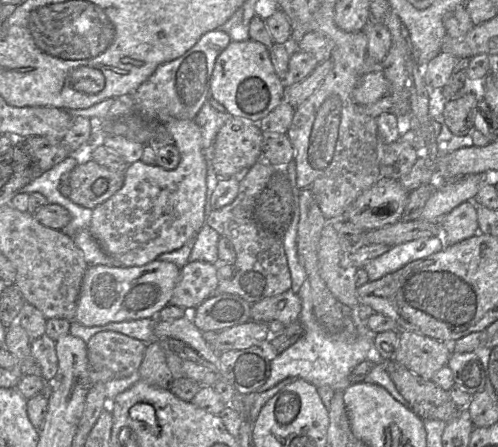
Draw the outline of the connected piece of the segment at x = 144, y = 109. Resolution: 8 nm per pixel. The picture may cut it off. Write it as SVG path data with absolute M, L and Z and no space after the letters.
M215 29L203 34L197 43L182 56L163 63L131 94L134 112L149 120L165 121L168 119L193 120L204 103L208 102L209 86L214 64L220 53L231 42L229 33Z

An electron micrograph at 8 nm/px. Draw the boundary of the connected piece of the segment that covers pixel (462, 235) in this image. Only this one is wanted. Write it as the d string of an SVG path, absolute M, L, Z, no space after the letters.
M466 201L441 219L441 237L446 245L458 243L479 232L477 209L473 201Z

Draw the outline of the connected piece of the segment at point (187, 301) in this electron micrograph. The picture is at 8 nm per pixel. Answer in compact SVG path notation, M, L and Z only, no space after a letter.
M203 261L188 262L181 268L170 304L195 310L213 295L218 283L217 265Z

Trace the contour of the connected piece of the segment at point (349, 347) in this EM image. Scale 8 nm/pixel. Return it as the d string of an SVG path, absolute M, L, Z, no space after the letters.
M305 280L298 295L302 302L298 321L304 328L303 335L282 353L277 354L271 361L271 373L266 383L256 392L241 395L242 410L249 416L249 410L256 400L258 394L263 393L286 378L300 378L313 384L316 388L329 386L334 391L342 391L351 385L349 380L353 369L365 360L373 359L375 353L374 344L366 340L352 340L350 335L331 335L320 329L320 323L310 311L311 291Z

